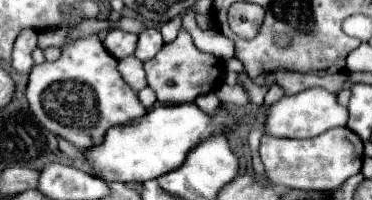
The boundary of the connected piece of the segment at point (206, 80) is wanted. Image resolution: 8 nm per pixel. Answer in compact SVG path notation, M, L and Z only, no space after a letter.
M181 27L175 41L165 43L161 51L145 63L147 83L161 103L191 103L197 95L215 91L223 81L223 65L217 57L199 51L191 35Z

